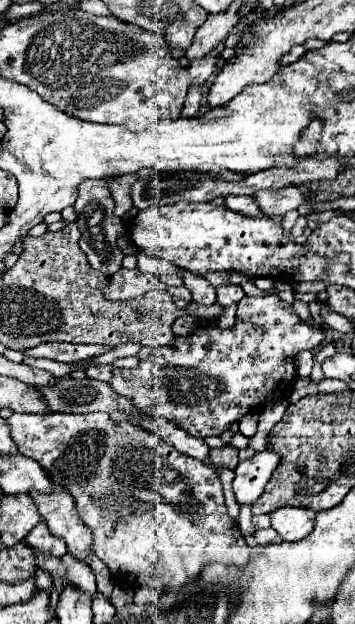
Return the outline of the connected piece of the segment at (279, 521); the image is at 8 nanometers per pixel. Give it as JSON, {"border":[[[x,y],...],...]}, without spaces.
{"border":[[[280,508],[270,514],[272,528],[282,536],[286,542],[296,542],[306,538],[314,530],[316,512],[310,508]]]}

